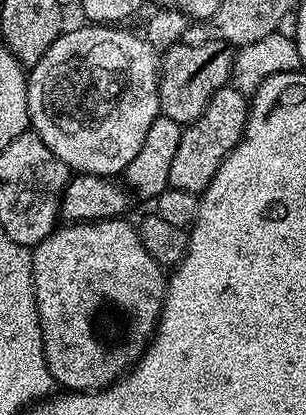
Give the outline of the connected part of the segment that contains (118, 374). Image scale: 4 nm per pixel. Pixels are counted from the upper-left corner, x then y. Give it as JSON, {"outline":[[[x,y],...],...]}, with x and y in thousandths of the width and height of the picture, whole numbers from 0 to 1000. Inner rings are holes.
{"outline":[[[369,528],[359,533],[265,533],[258,537],[209,537],[173,552],[170,564],[150,576],[137,576],[101,602],[105,614],[105,670],[111,672],[111,701],[118,704],[118,737],[131,761],[131,786],[137,788],[137,827],[144,829],[144,853],[150,855],[150,884],[163,894],[173,920],[186,930],[222,942],[255,947],[294,947],[317,937],[346,937],[359,928],[376,928],[448,870],[471,855],[471,843],[484,839],[487,822],[497,819],[500,802],[510,800],[510,778],[523,771],[523,745],[536,737],[536,701],[542,694],[539,651],[464,595],[464,576],[441,540],[415,542],[415,530]]]}

